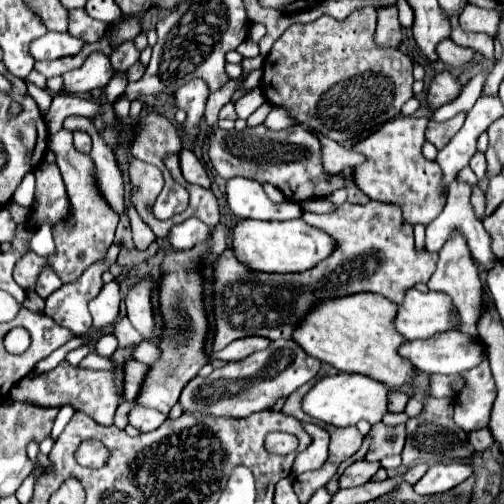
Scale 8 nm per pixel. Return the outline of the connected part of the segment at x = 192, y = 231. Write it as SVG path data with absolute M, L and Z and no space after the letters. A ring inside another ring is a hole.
M190 218L170 230L170 242L176 250L186 250L200 242L206 242L208 236L210 236L210 228L198 218Z

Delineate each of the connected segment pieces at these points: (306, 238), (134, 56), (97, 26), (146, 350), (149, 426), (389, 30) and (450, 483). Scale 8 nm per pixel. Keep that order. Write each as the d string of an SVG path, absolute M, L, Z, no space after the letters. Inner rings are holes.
M302 218L298 220L242 220L234 226L234 240L232 250L240 262L244 262L250 270L264 270L264 272L304 272L328 258L332 250L336 250L334 238L308 226Z
M132 40L118 44L109 57L112 68L116 72L126 72L132 64L138 62L138 58L140 58L140 52L138 52L138 48L134 46Z
M78 8L70 12L68 32L84 42L98 42L106 34L106 24L90 18L84 8Z
M142 342L140 346L136 346L134 350L132 350L132 356L136 358L136 360L140 360L140 362L146 362L146 364L156 364L158 360L160 360L160 348L154 344L154 342Z
M134 406L128 414L128 422L138 428L140 432L152 432L156 430L162 422L166 420L166 416L158 410L152 408L144 408L144 406Z
M396 6L378 10L378 28L374 34L374 42L380 48L398 48L402 42L402 26L398 22Z
M452 462L452 464L434 464L420 482L414 484L414 490L418 494L438 494L438 492L446 492L454 486L458 486L460 482L464 482L466 478L470 478L474 474L470 464L460 464L460 462Z

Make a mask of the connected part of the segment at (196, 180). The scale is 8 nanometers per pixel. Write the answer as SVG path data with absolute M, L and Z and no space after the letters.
M190 150L180 152L180 170L188 184L198 184L202 188L210 188L210 178L208 178L204 166Z

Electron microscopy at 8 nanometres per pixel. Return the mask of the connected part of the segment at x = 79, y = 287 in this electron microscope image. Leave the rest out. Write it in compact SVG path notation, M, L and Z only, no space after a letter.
M112 244L108 248L108 254L100 260L88 266L84 274L62 288L58 288L54 294L46 298L46 310L50 318L54 318L59 325L70 329L75 333L87 333L92 327L92 317L88 312L88 302L98 296L102 288L102 274L106 268L110 268L116 262L118 252L122 250L122 244Z

